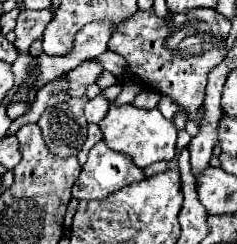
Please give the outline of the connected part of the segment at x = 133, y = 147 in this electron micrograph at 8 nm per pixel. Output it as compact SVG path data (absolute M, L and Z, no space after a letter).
M123 105L123 107L111 107L109 113L99 121L99 127L103 131L103 141L125 155L133 159L137 167L147 167L157 161L171 161L175 157L175 141L177 141L177 129L173 121L167 121L159 109L139 109L133 105Z

